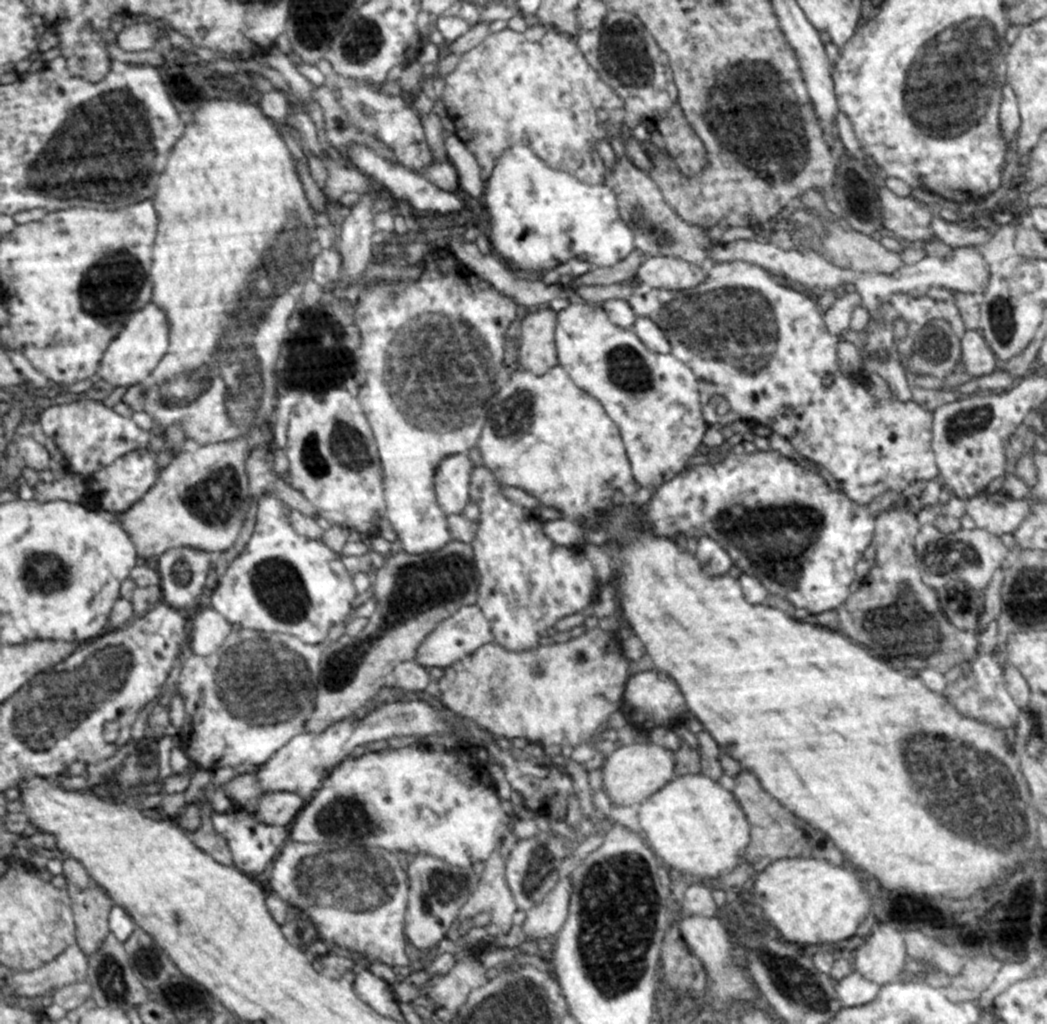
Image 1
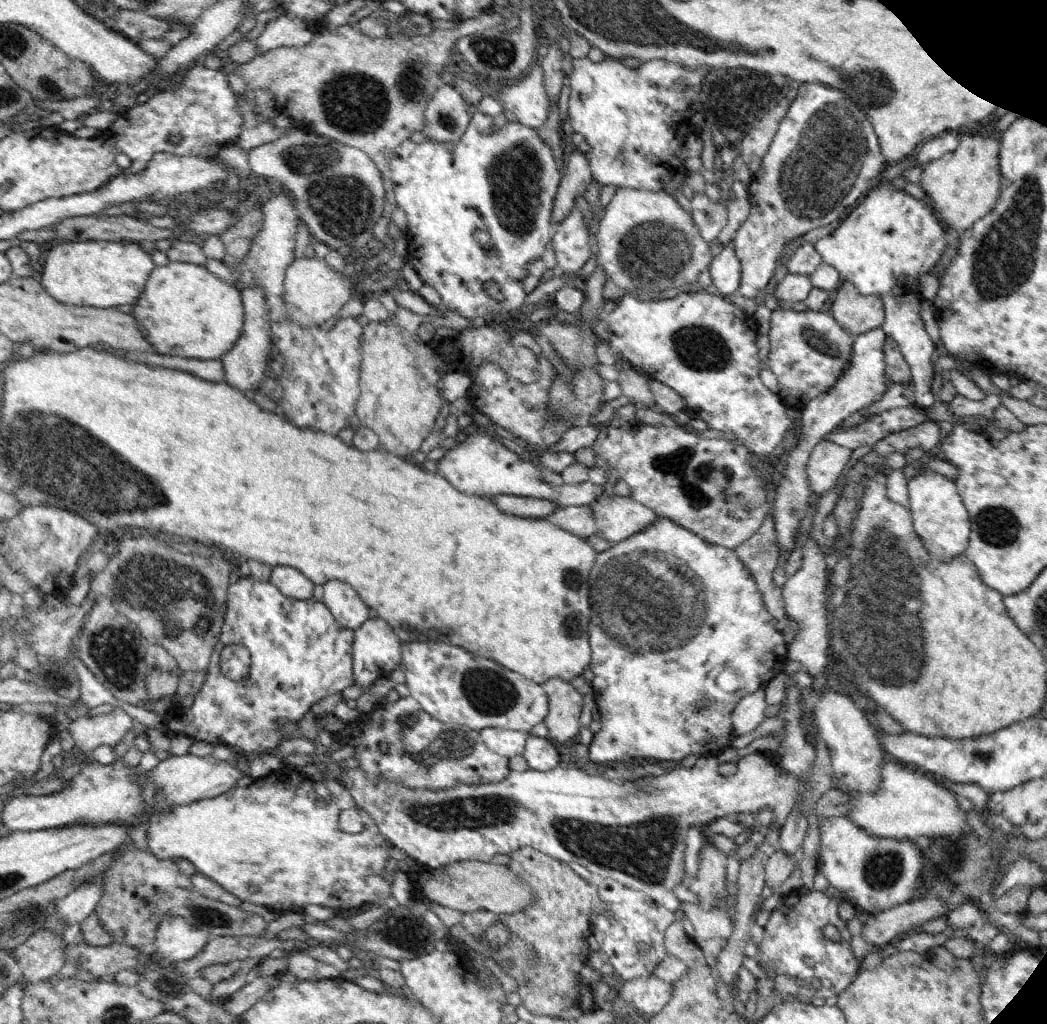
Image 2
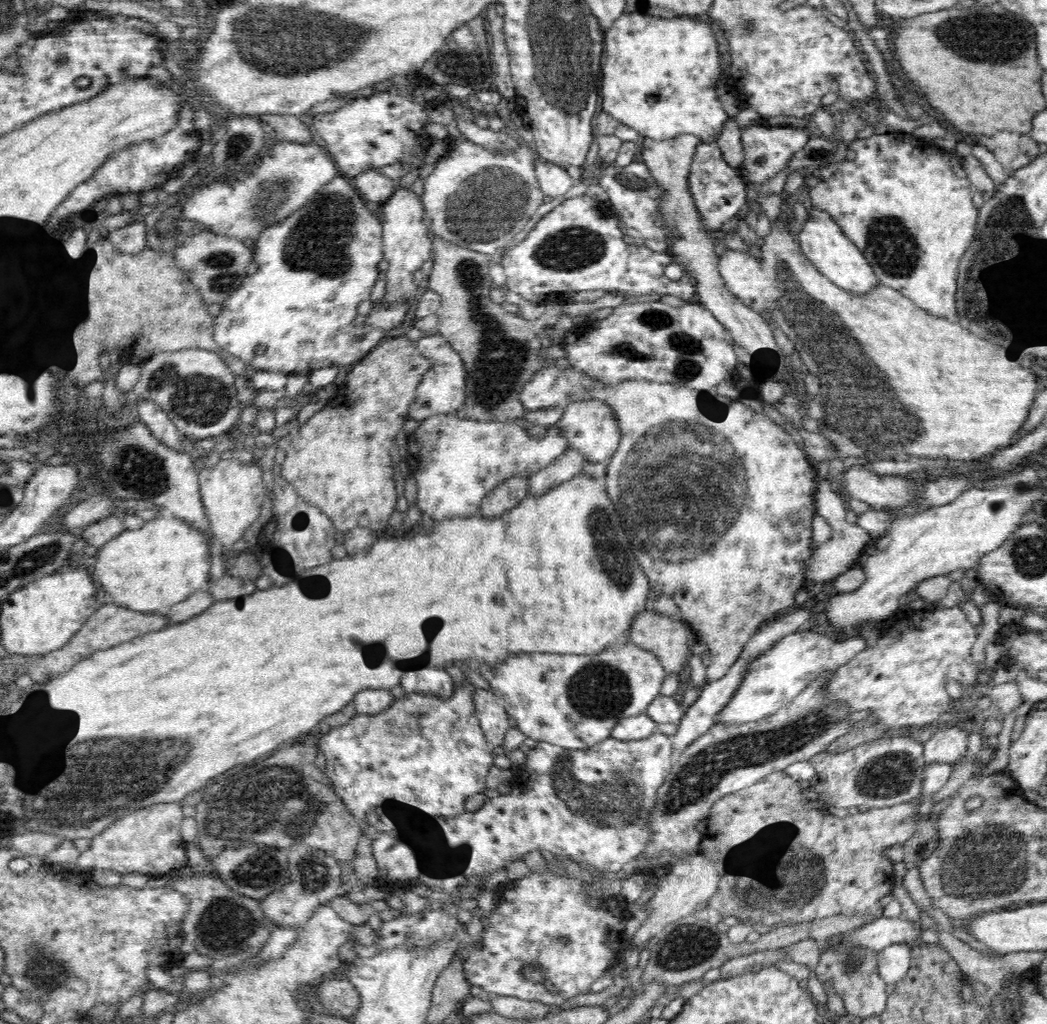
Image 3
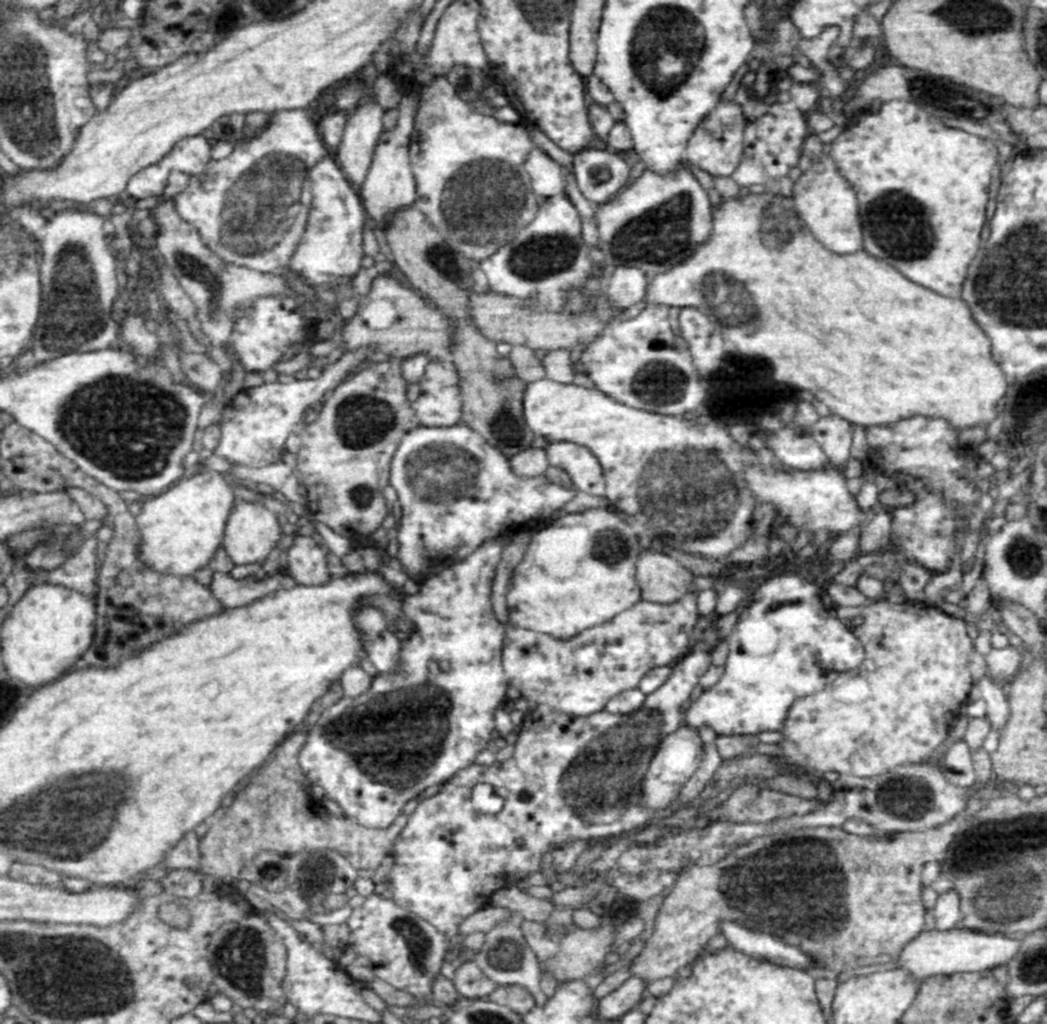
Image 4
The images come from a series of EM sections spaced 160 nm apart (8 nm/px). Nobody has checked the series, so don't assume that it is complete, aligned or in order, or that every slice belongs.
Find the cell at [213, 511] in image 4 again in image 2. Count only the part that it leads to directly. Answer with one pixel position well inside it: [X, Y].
[189, 311]

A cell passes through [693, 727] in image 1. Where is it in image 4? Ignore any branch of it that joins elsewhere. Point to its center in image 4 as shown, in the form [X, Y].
[308, 565]

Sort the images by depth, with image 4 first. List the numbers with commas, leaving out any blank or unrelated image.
4, 1, 3, 2

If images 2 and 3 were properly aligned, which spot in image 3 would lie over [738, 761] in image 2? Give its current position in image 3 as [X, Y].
[854, 571]

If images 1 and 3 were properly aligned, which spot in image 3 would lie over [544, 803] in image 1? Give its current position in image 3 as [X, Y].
[247, 413]

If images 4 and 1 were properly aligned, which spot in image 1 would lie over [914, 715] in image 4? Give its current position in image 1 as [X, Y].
[548, 73]

